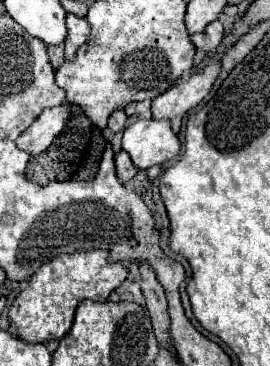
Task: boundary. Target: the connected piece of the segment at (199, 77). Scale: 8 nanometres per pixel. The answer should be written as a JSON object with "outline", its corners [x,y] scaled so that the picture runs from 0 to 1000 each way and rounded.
{"outline":[[[785,167],[778,178],[763,178],[756,194],[711,199],[696,221],[674,221],[607,249],[593,265],[563,276],[570,325],[622,325],[637,336],[644,363],[659,363],[674,320],[778,254],[807,199],[815,199],[815,172]]]}

